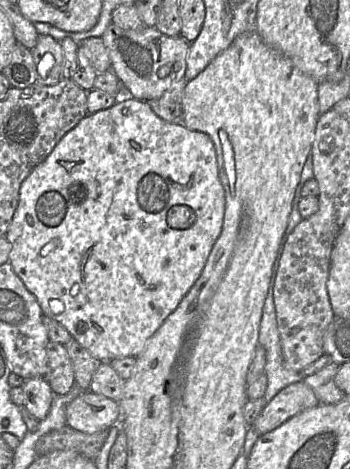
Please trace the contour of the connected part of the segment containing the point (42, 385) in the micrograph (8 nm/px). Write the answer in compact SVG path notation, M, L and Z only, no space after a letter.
M45 377L24 380L21 387L25 395L25 407L35 418L42 421L51 408L53 391Z

